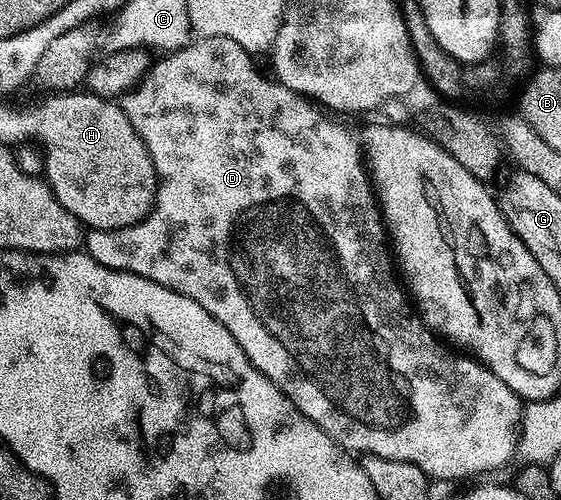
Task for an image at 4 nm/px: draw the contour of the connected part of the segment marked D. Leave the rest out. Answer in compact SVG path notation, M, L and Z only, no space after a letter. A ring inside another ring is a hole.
M229 36L196 37L190 45L164 53L160 58L163 58L160 62L150 63L147 73L121 98L125 116L129 116L129 124L137 128L137 136L141 136L155 165L155 174L159 178L155 204L141 221L132 226L120 230L88 229L85 234L85 253L97 260L97 264L105 264L105 268L145 276L181 296L189 296L189 300L197 300L197 304L201 304L201 308L205 308L205 312L213 317L219 314L216 320L223 318L221 324L227 322L225 328L229 328L230 333L235 330L233 340L237 340L237 344L243 342L242 349L247 346L244 350L247 359L252 364L259 362L257 369L273 380L273 384L277 384L282 394L286 394L306 418L313 420L313 424L317 424L348 452L359 456L376 454L389 460L411 462L431 480L487 474L490 470L501 469L511 457L514 459L524 409L521 399L482 362L466 353L446 350L435 331L417 313L408 291L397 277L397 266L393 261L393 250L389 245L381 207L356 135L354 138L345 127L326 118L331 116L312 105L302 94L285 88L270 77L263 78L262 72L255 67L256 59L245 48L241 48L237 40L229 40Z

